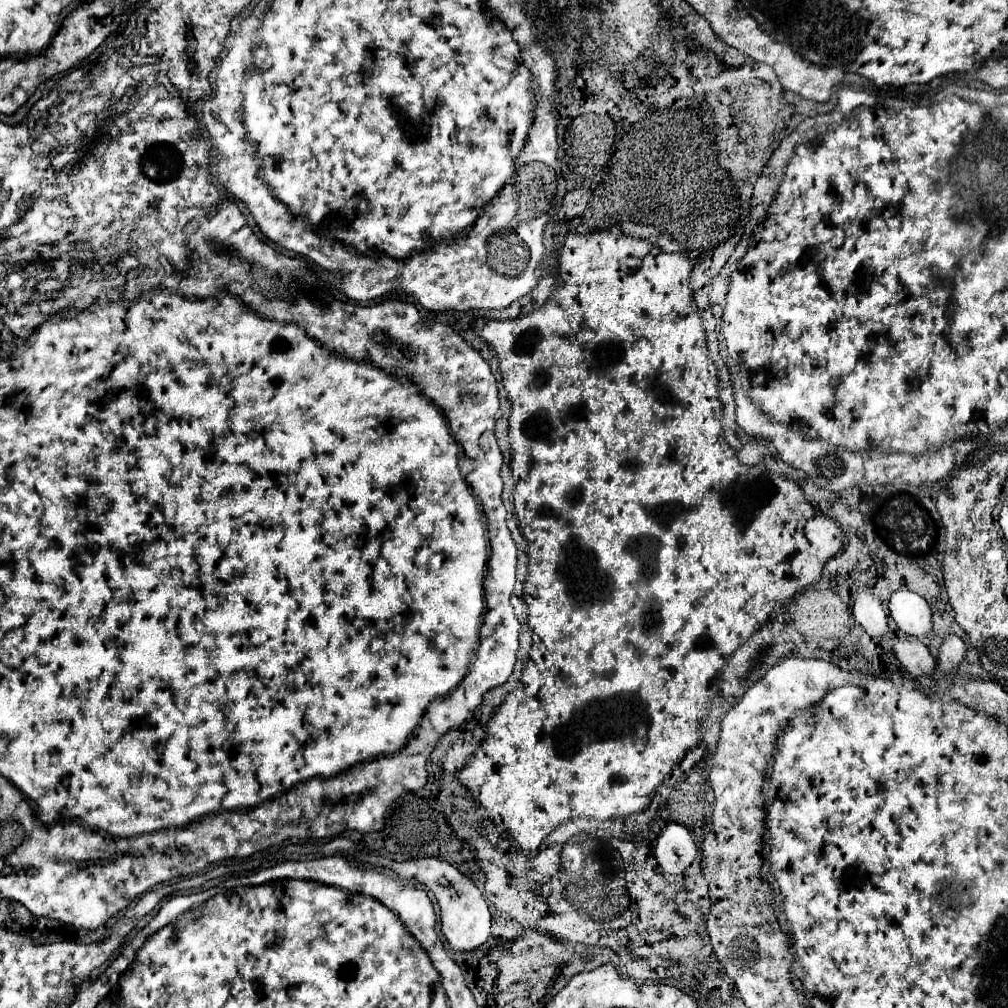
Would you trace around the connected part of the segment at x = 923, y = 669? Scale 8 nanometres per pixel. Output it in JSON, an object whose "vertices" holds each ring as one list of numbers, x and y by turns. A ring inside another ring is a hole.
{"vertices":[[899,639,895,643,895,655,897,659,901,661,901,665,915,677,921,677,921,675,933,675,935,671,935,659,933,655,929,653,927,645,923,645,921,641,913,639]]}

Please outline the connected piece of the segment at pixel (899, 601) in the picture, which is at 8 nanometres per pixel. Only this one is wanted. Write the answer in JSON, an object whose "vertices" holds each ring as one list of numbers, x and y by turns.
{"vertices":[[899,589,903,597,895,597,895,593,889,599,889,615,895,621,895,625,899,627,901,633,911,635,911,637,925,637,931,627,931,607,927,605,927,601,907,589]]}

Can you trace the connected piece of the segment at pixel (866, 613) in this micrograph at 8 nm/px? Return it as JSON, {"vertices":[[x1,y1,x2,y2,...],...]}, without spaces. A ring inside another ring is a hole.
{"vertices":[[869,591,853,593,853,617,863,627,863,631,869,633,871,637,889,635,887,613,885,613,881,601,875,595,871,595]]}

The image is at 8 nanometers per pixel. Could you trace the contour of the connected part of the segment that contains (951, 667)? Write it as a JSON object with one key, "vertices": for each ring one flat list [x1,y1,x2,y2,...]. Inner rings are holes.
{"vertices":[[951,635,943,641,943,645,939,649,937,663,939,663,943,673,953,675,953,673,957,673,957,669,963,663,965,655,967,655,967,645,963,643,963,639,957,637,957,635]]}

